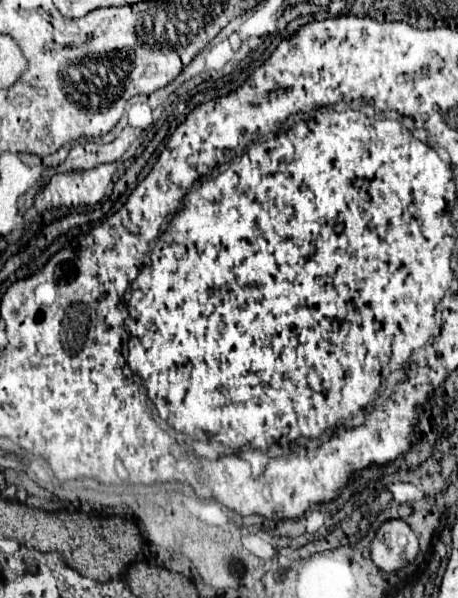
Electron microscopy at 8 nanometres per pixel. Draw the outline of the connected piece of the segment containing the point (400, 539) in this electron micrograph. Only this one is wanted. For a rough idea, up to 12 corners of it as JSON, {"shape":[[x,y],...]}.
{"shape":[[401,519],[385,521],[371,559],[397,571],[417,557],[419,543]]}

